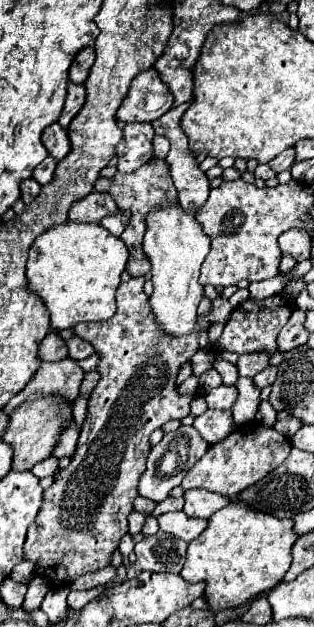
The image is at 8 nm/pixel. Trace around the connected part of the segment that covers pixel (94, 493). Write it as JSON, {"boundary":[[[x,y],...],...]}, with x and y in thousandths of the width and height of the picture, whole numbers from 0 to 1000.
{"boundary":[[[424,442],[373,458],[373,499],[354,509],[328,515],[252,515],[252,522],[232,525],[232,534],[283,544],[303,563],[315,563],[315,608],[283,630],[277,665],[258,681],[245,719],[226,738],[201,751],[175,754],[169,774],[137,783],[137,809],[124,812],[124,825],[111,825],[111,834],[99,834],[86,847],[73,876],[80,892],[118,901],[118,914],[143,920],[156,936],[220,933],[252,917],[347,901],[354,882],[373,876],[385,856],[404,850],[404,821],[424,815],[436,767],[462,751],[468,722],[481,716],[475,694],[545,668],[596,665],[602,643],[621,636],[621,627],[576,630],[564,624],[557,604],[570,585],[634,560],[634,531],[659,528],[678,515],[717,515],[742,496],[723,477],[691,474],[672,483],[672,496],[659,502],[634,502],[621,528],[608,528],[608,534],[545,541],[545,534],[519,534],[519,528],[506,528],[506,515],[494,515],[494,502],[481,502],[475,474],[455,464],[455,451],[455,442]]]}

